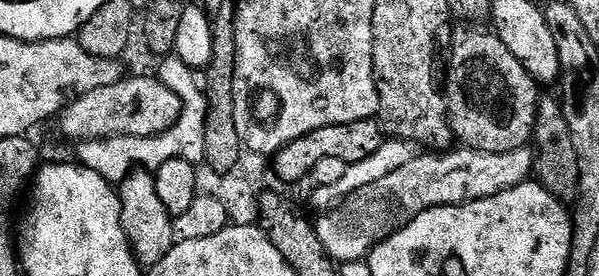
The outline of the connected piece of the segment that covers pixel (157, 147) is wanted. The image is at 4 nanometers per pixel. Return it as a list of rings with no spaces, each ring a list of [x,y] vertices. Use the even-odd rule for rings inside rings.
[[[176,54],[164,57],[158,64],[161,65],[155,69],[157,79],[163,82],[163,86],[175,90],[181,99],[181,113],[175,126],[157,136],[107,136],[103,140],[87,140],[76,145],[76,159],[114,186],[120,185],[136,168],[156,170],[163,166],[163,162],[172,160],[186,160],[198,166],[205,164],[205,127],[209,103],[202,81],[194,68],[187,66]]]

